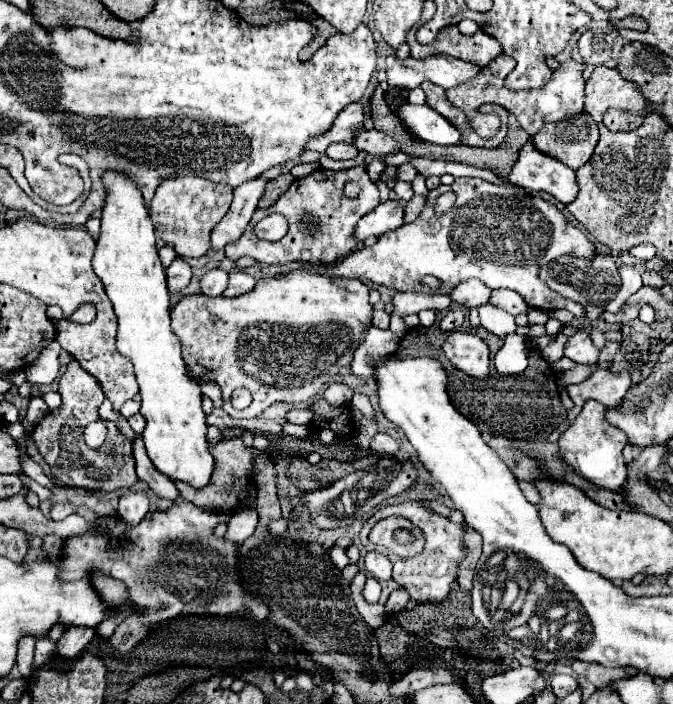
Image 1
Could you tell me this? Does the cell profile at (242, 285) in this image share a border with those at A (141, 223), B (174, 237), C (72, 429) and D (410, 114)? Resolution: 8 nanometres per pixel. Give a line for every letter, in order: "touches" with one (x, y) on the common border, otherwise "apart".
A: apart
B: apart
C: apart
D: apart

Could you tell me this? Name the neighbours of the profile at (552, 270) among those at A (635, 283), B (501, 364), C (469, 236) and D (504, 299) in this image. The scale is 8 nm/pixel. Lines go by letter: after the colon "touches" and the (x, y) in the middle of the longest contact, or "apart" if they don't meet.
A: touches (617, 291)
B: apart
C: touches (558, 292)
D: apart

